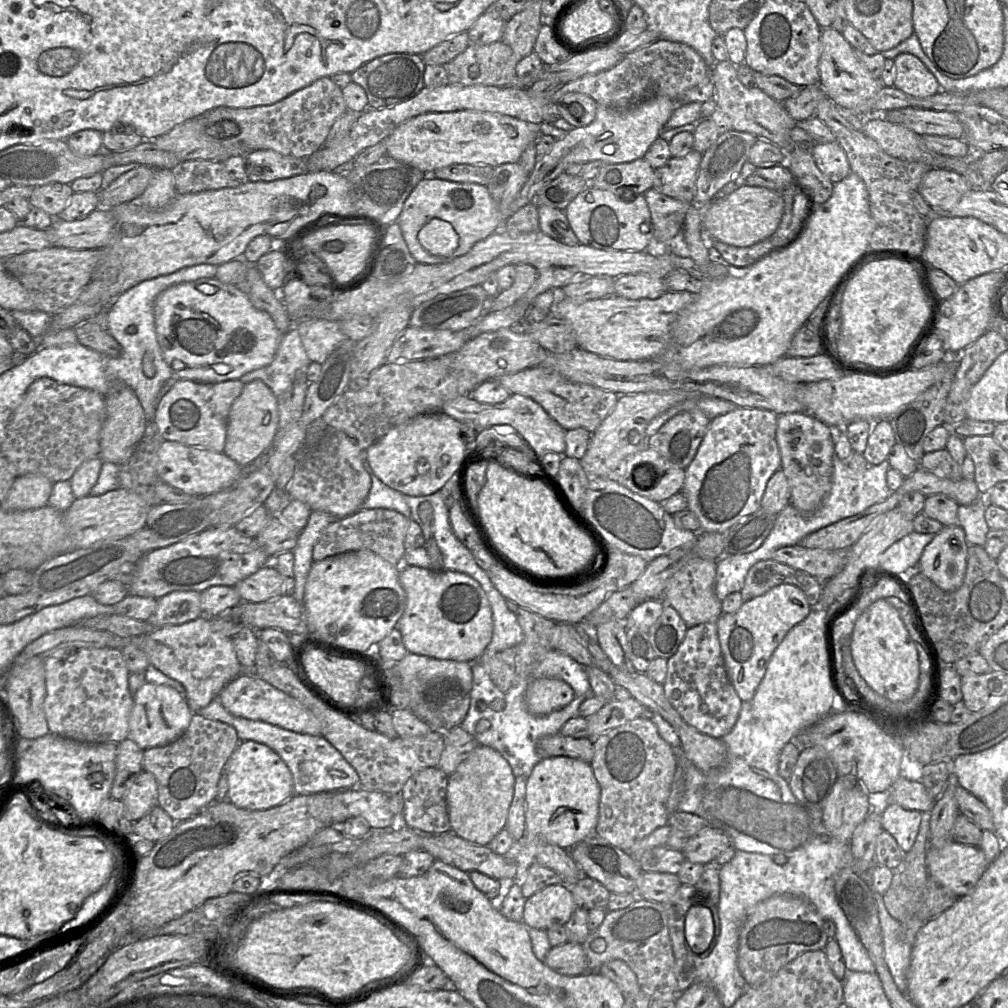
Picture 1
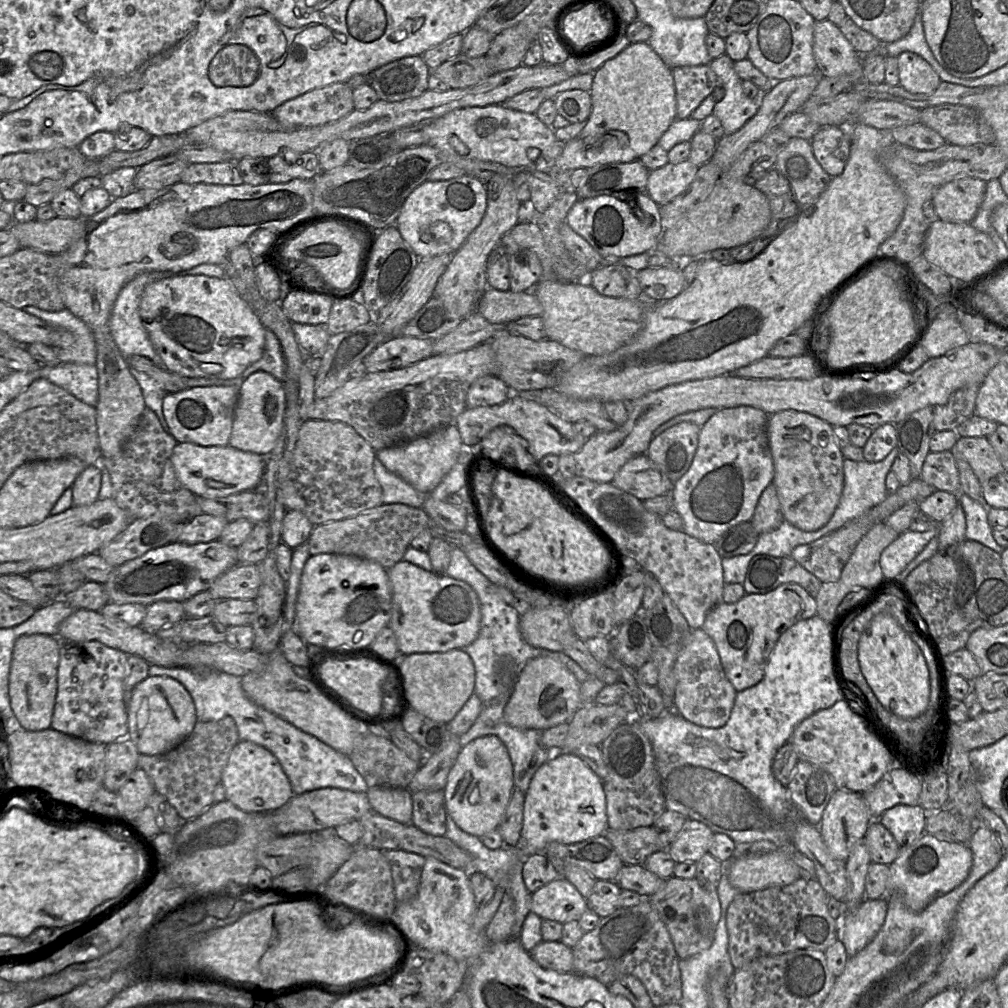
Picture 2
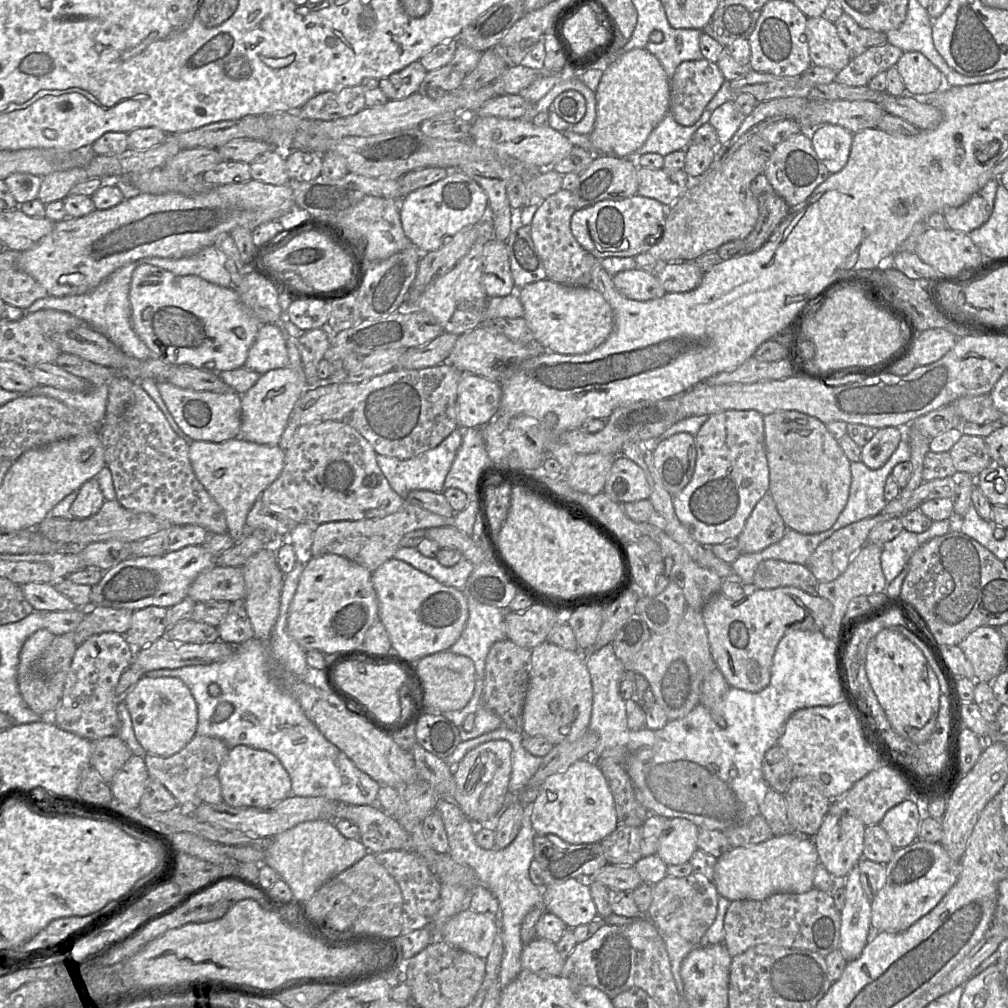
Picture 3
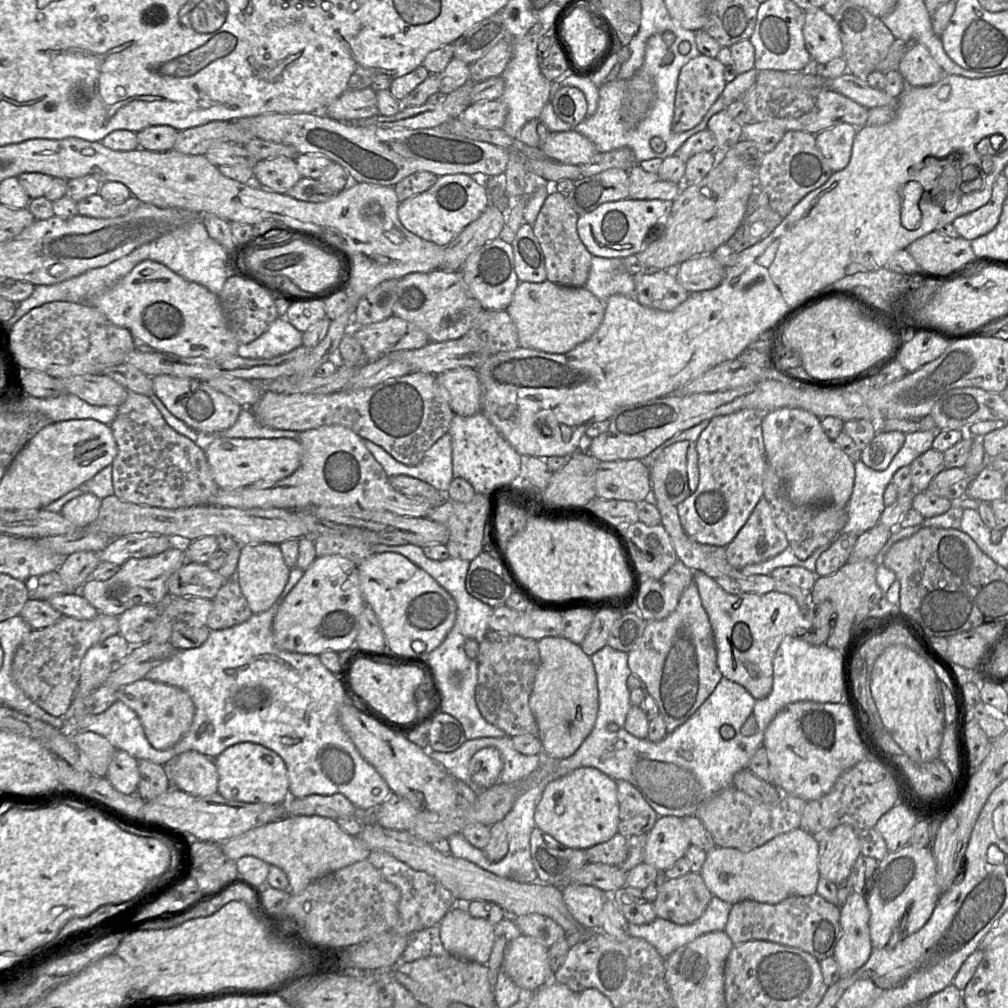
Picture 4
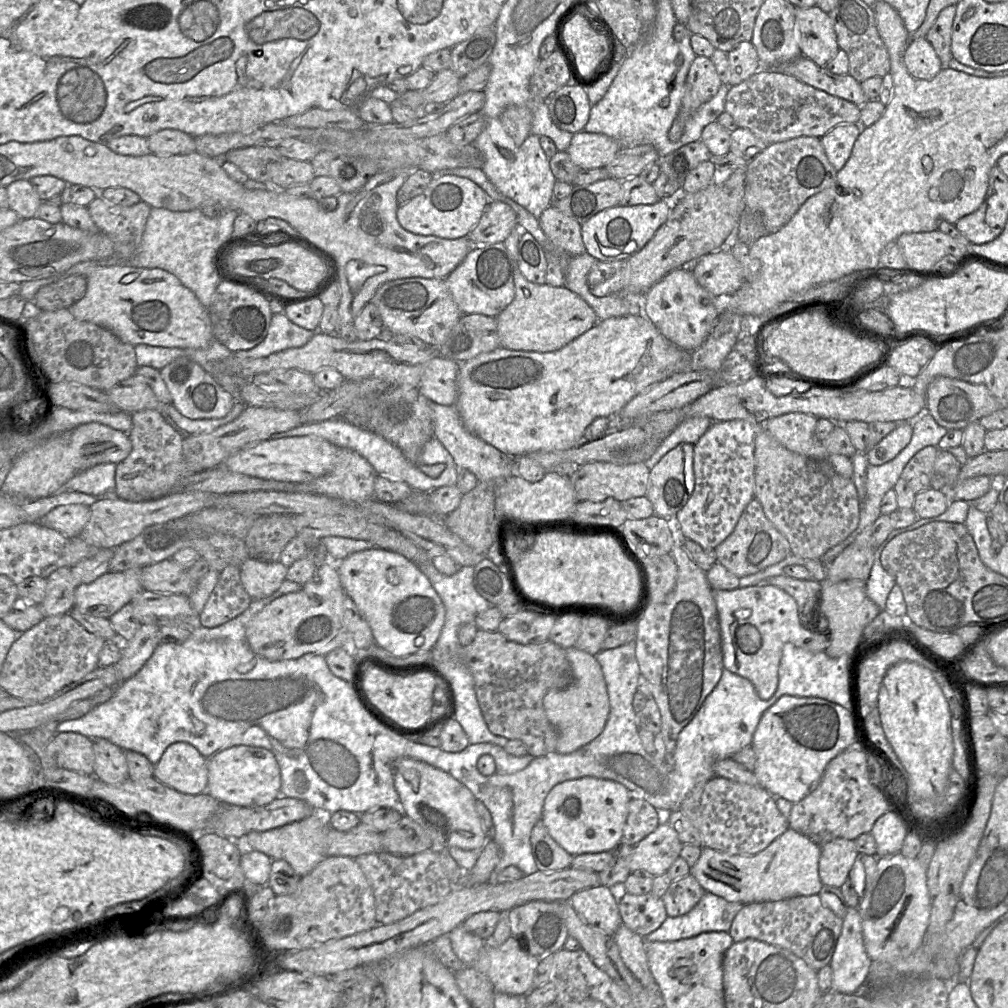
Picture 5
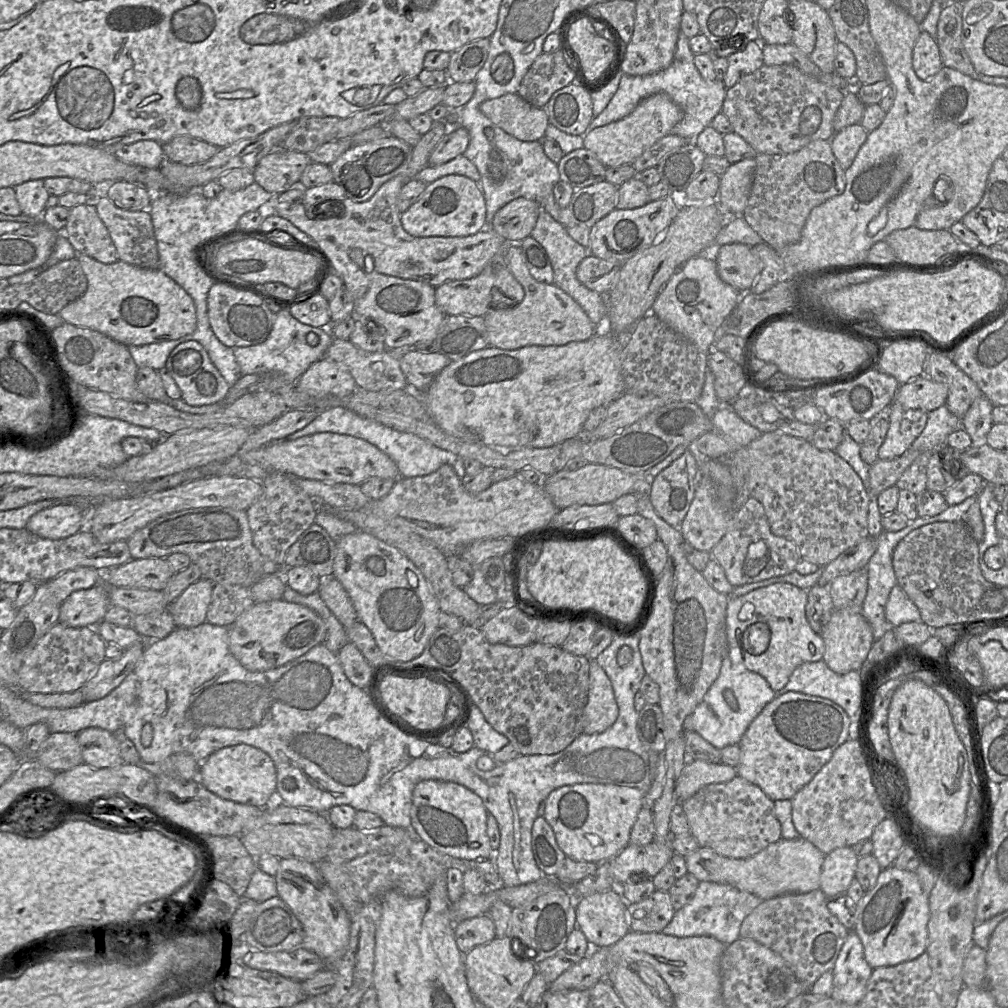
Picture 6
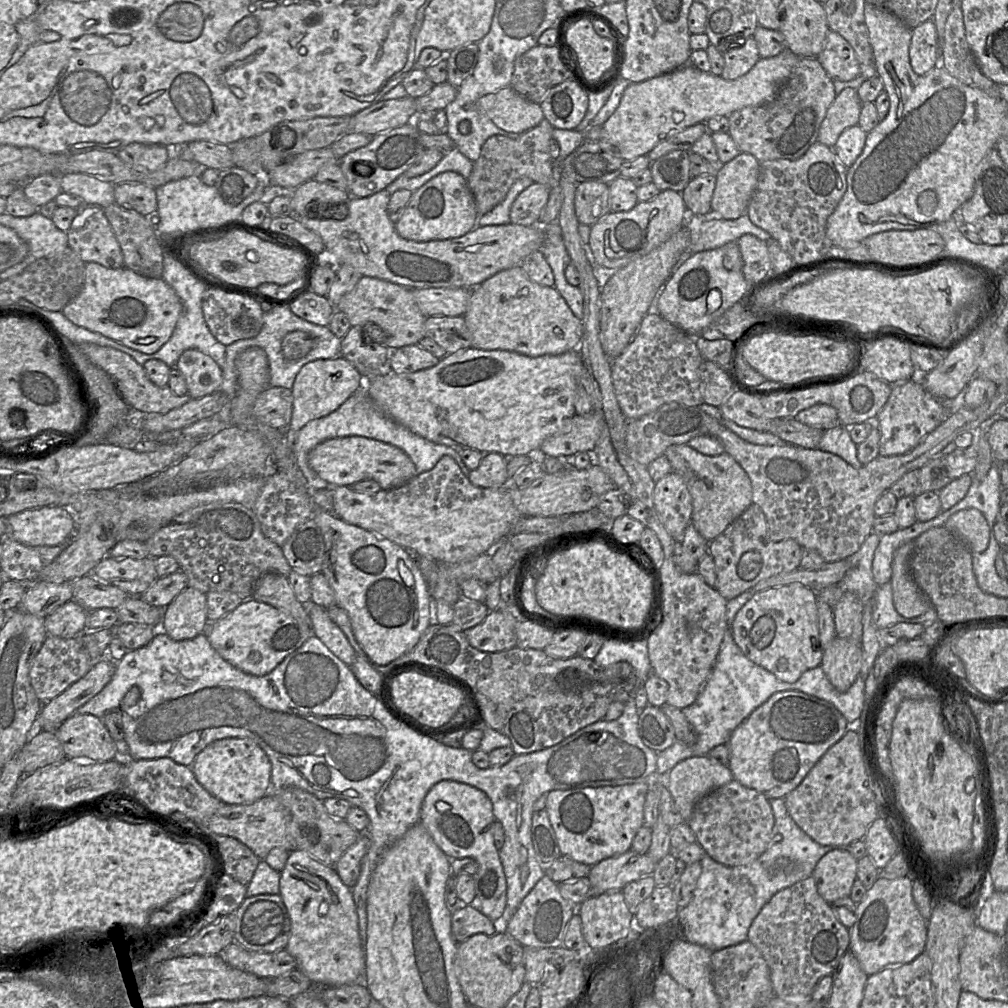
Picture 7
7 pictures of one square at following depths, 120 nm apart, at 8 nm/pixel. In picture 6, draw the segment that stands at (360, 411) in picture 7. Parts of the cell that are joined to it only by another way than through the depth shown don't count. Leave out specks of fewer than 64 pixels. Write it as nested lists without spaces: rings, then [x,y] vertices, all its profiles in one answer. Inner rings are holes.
[[[335,407],[319,412],[315,420],[303,429],[287,436],[285,440],[292,441],[317,433],[348,435],[369,442],[387,454],[395,462],[398,467],[399,478],[425,476],[435,472],[444,464],[452,466],[460,479],[466,475],[463,467],[463,459],[456,454],[440,449],[414,434],[394,430],[374,420],[359,416],[343,407]]]

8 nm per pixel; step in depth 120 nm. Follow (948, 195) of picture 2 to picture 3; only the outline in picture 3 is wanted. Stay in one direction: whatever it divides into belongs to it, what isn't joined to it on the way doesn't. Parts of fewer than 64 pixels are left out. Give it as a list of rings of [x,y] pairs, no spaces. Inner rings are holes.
[[[991,180],[963,205],[945,210],[943,216],[949,229],[969,234],[990,218],[999,180]]]

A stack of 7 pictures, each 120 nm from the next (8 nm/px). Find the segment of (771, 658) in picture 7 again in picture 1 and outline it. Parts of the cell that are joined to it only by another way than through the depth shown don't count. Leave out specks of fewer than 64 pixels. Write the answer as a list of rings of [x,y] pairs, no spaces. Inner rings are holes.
[[[782,583],[765,594],[745,601],[735,613],[722,613],[716,624],[725,666],[730,680],[742,701],[751,700],[763,680],[768,662],[786,634],[810,613],[812,606],[805,593],[797,586]]]

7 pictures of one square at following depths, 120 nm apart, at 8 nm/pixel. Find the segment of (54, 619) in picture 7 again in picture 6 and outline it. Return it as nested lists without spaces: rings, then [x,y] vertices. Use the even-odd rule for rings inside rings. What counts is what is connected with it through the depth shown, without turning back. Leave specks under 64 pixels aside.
[[[100,582],[90,589],[74,591],[60,604],[58,622],[68,627],[92,627],[103,621],[110,607],[110,586]]]

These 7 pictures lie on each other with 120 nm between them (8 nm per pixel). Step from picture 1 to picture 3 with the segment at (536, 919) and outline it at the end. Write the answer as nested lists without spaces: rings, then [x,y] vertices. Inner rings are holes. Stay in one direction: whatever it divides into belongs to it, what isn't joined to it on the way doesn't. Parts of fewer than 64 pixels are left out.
[[[569,879],[560,884],[544,886],[542,907],[545,912],[559,917],[571,929],[592,922],[598,915],[589,890],[589,881],[586,879]]]

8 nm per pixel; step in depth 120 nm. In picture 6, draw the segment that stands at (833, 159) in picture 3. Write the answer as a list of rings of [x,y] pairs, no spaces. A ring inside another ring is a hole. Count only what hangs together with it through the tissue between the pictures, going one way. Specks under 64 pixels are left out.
[[[854,124],[834,133],[830,140],[832,152],[844,170],[853,163],[859,149],[865,143],[868,132],[859,124]]]

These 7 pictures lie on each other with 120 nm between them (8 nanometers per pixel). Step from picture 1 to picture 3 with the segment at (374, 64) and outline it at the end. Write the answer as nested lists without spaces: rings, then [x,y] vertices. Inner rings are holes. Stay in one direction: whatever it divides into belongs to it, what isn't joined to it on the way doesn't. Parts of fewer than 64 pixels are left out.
[[[415,61],[401,71],[379,79],[379,88],[388,100],[400,100],[416,93],[427,70],[421,62]]]

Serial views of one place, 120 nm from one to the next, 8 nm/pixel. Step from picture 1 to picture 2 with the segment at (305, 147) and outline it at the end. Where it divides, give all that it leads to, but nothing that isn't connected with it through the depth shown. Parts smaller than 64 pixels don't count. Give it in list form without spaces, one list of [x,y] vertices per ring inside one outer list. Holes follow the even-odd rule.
[[[340,82],[316,88],[284,102],[271,115],[284,129],[325,125],[354,110],[352,91]]]

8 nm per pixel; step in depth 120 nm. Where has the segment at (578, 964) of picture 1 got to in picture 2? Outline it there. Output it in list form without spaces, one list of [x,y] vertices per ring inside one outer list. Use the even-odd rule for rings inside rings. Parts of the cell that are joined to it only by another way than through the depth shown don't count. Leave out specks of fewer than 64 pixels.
[[[544,941],[529,954],[542,968],[561,973],[573,972],[573,951],[560,941]]]

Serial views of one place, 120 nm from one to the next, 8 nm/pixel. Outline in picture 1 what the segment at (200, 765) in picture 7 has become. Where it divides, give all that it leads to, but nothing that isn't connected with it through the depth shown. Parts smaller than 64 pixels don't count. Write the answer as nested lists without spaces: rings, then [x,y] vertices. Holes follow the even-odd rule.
[[[240,741],[224,770],[228,775],[227,800],[247,810],[268,810],[289,800],[294,793],[292,774],[281,757],[270,747],[256,741]]]

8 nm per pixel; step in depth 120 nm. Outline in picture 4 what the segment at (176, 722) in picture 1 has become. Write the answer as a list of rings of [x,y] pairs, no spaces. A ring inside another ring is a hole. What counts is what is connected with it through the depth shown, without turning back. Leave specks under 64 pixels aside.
[[[143,678],[122,686],[117,697],[136,712],[147,740],[156,750],[166,750],[175,745],[188,732],[194,719],[195,705],[191,697],[184,690],[165,683]]]

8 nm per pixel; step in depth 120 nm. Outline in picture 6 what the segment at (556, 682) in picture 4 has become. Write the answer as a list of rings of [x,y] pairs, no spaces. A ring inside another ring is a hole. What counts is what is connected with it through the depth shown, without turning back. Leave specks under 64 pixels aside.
[[[590,660],[588,700],[582,712],[582,733],[598,734],[617,719],[619,709],[613,687],[603,668]]]

